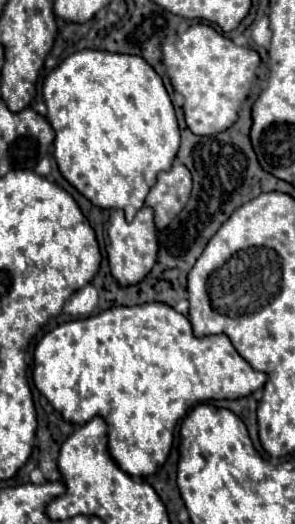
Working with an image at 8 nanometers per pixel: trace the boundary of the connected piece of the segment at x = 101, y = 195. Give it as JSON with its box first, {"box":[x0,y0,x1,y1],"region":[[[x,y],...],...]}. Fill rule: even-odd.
{"box":[42,49,180,223],"region":[[[84,49],[64,59],[44,79],[42,97],[48,107],[46,119],[56,133],[54,159],[62,177],[96,207],[122,209],[130,223],[136,211],[142,209],[156,175],[172,167],[180,145],[178,121],[162,79],[142,57]]]}

